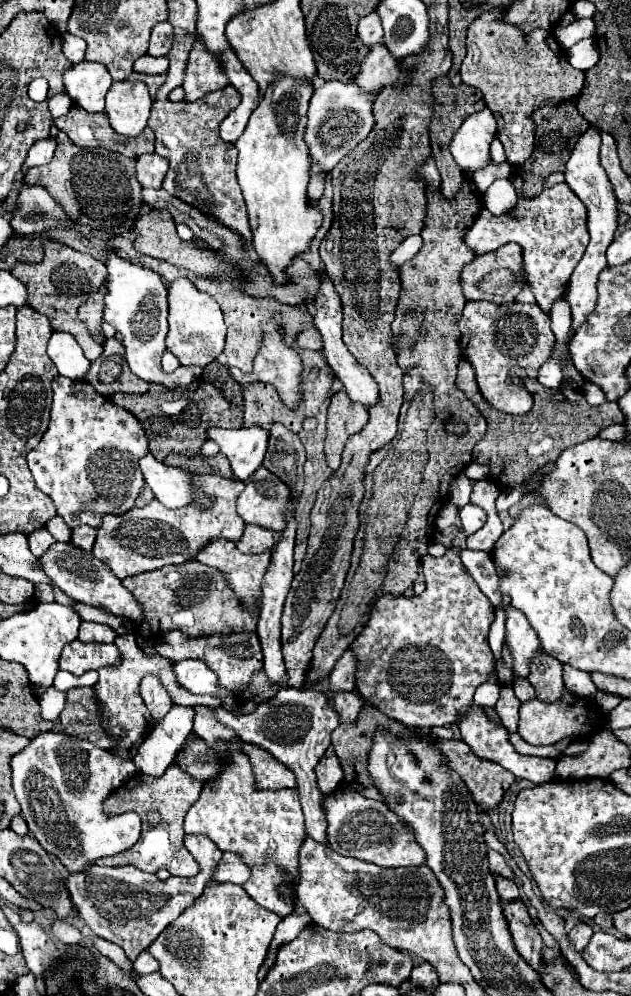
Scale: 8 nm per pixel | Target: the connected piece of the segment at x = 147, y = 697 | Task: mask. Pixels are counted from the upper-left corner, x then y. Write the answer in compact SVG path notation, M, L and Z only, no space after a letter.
M146 675L140 683L140 695L154 719L162 719L170 709L170 695L156 675Z

